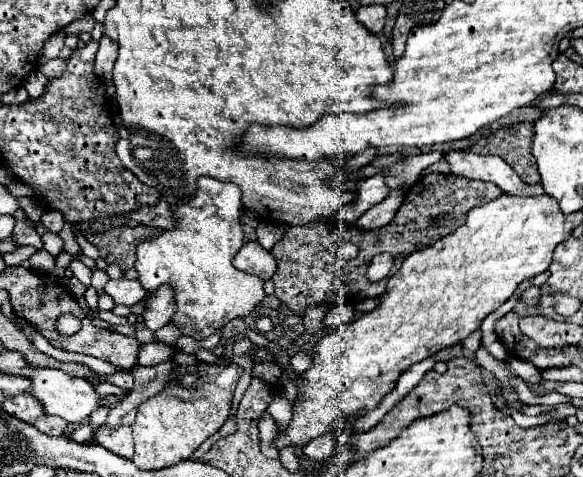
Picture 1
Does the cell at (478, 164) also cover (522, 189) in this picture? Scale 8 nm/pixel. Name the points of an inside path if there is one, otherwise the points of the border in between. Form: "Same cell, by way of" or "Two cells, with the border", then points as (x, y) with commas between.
Same cell, by way of (502, 178)

